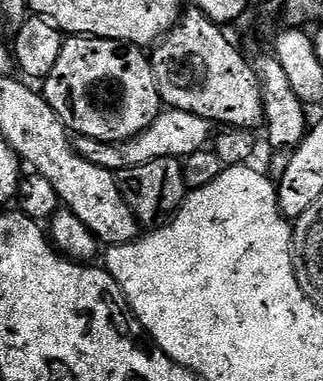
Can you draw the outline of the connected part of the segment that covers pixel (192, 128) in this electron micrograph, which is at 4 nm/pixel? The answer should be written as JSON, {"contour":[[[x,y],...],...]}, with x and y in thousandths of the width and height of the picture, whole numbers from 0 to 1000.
{"contour":[[[508,286],[443,349],[418,354],[409,365],[393,365],[387,375],[291,370],[291,360],[254,354],[232,367],[229,383],[245,407],[266,412],[272,423],[291,423],[291,433],[316,433],[316,444],[341,444],[368,454],[396,438],[452,433],[464,423],[489,423],[492,417],[563,423],[588,402],[635,394],[659,373],[659,365],[663,328],[647,312],[628,312],[601,297]]]}

